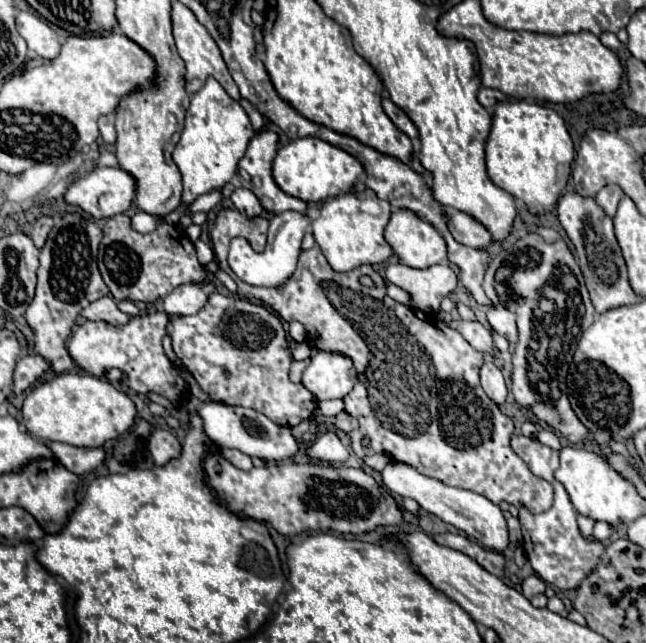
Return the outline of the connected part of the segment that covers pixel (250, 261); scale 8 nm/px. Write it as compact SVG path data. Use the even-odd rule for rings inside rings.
M281 212L271 218L269 232L277 232L273 240L267 242L265 250L261 254L255 254L251 244L245 238L233 238L229 248L229 268L247 284L253 286L281 286L281 282L287 282L293 276L293 270L297 266L297 258L301 252L301 240L305 230L309 228L311 220L307 214L301 212Z

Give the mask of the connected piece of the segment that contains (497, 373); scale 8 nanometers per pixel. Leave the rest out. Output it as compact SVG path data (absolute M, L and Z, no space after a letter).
M485 360L483 366L481 366L481 370L479 370L479 378L481 378L481 386L483 386L485 394L495 404L503 406L503 402L507 398L507 386L505 386L501 370L491 360Z

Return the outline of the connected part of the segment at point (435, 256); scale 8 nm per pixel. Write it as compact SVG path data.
M405 208L391 214L385 240L399 260L413 268L425 268L447 260L447 244L439 230Z

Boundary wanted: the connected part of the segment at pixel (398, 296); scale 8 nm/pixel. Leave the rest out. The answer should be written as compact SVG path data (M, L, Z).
M387 282L387 294L389 294L395 302L401 302L401 304L411 306L411 296L409 296L409 292L405 292L403 288L399 288L399 286L391 284L391 282Z

